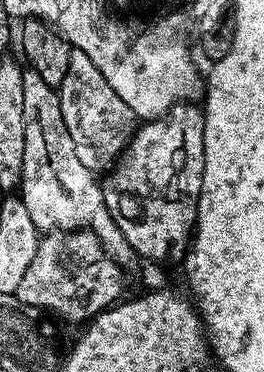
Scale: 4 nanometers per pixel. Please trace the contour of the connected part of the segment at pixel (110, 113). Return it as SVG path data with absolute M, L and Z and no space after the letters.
M72 50L70 67L58 88L58 93L62 104L62 116L74 143L74 152L77 153L78 160L95 174L101 173L100 170L111 169L132 141L138 128L136 114L127 107L114 88L106 83L102 72L95 68L94 62L81 50Z

